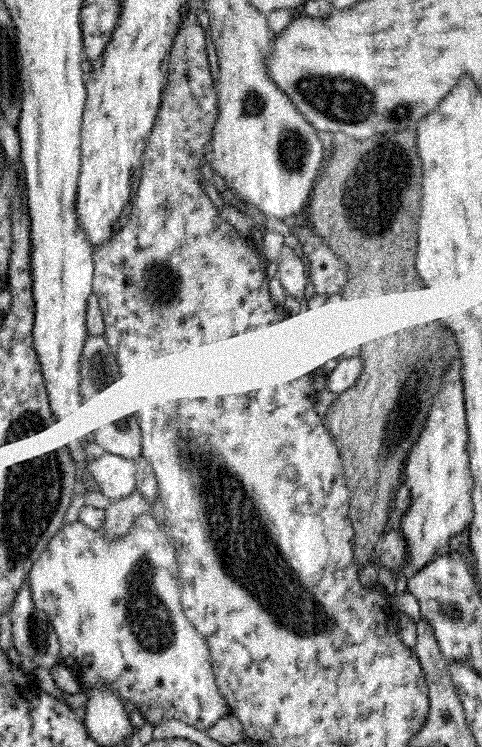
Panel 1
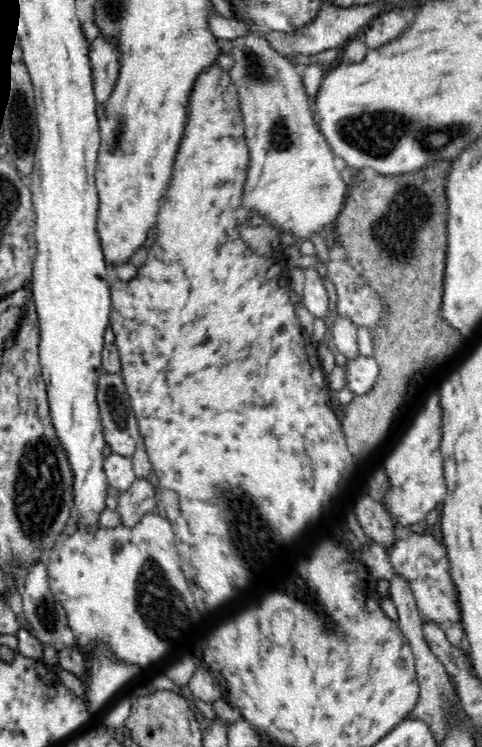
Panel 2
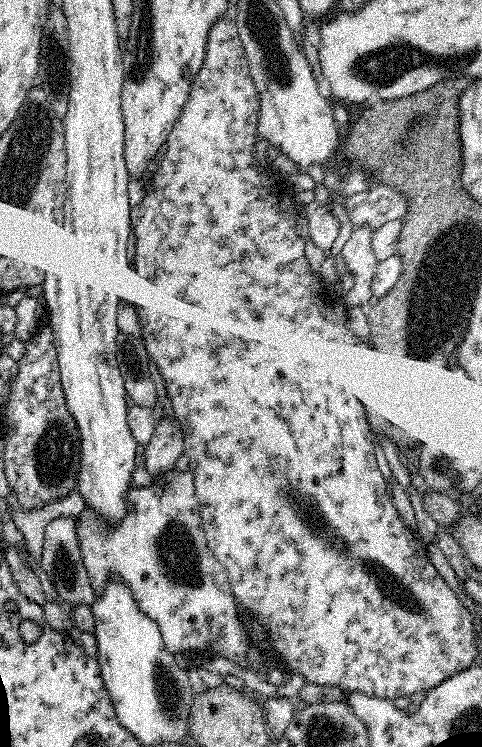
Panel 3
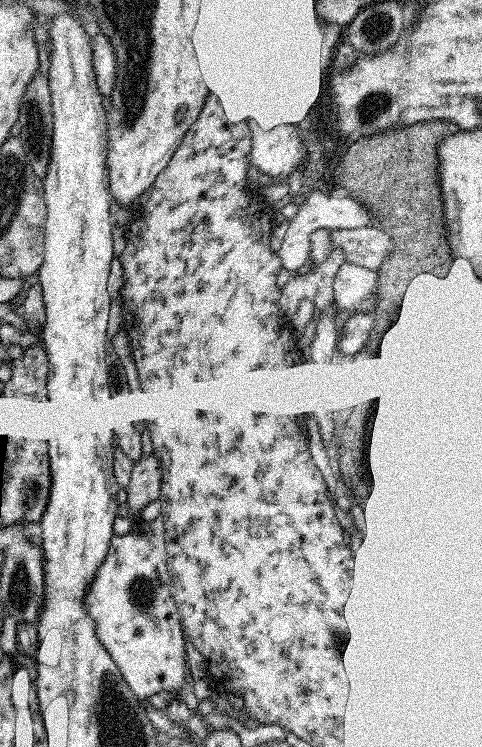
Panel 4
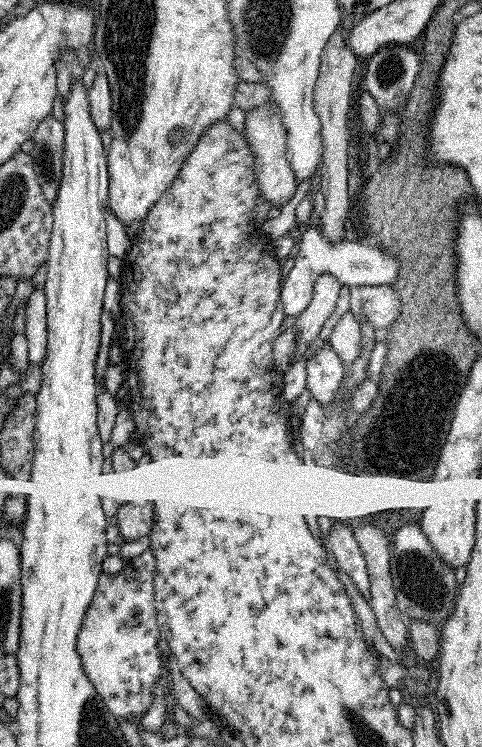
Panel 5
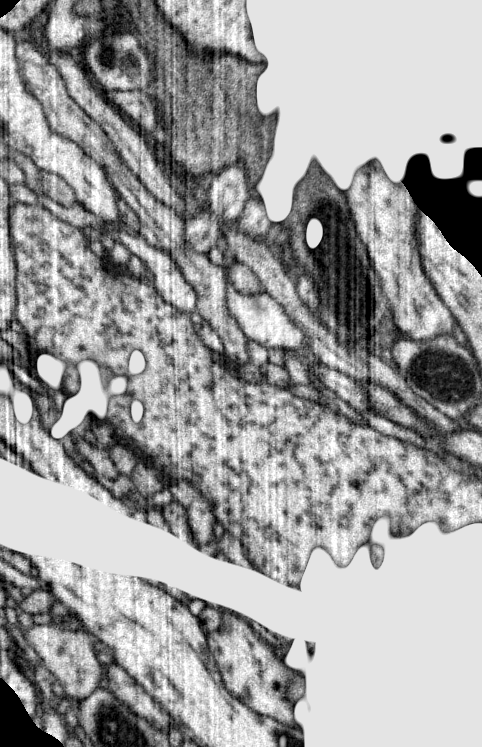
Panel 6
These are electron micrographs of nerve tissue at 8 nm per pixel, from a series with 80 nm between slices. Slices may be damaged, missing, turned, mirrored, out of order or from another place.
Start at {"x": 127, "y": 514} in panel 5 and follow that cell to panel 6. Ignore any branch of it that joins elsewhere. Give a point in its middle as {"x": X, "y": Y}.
{"x": 200, "y": 516}

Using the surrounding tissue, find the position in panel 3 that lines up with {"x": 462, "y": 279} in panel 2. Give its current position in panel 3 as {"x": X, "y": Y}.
{"x": 471, "y": 165}

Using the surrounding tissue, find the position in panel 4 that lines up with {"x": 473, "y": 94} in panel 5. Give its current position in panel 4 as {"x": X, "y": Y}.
{"x": 461, "y": 46}

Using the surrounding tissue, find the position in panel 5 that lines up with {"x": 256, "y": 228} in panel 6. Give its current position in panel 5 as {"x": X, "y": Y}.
{"x": 385, "y": 309}

